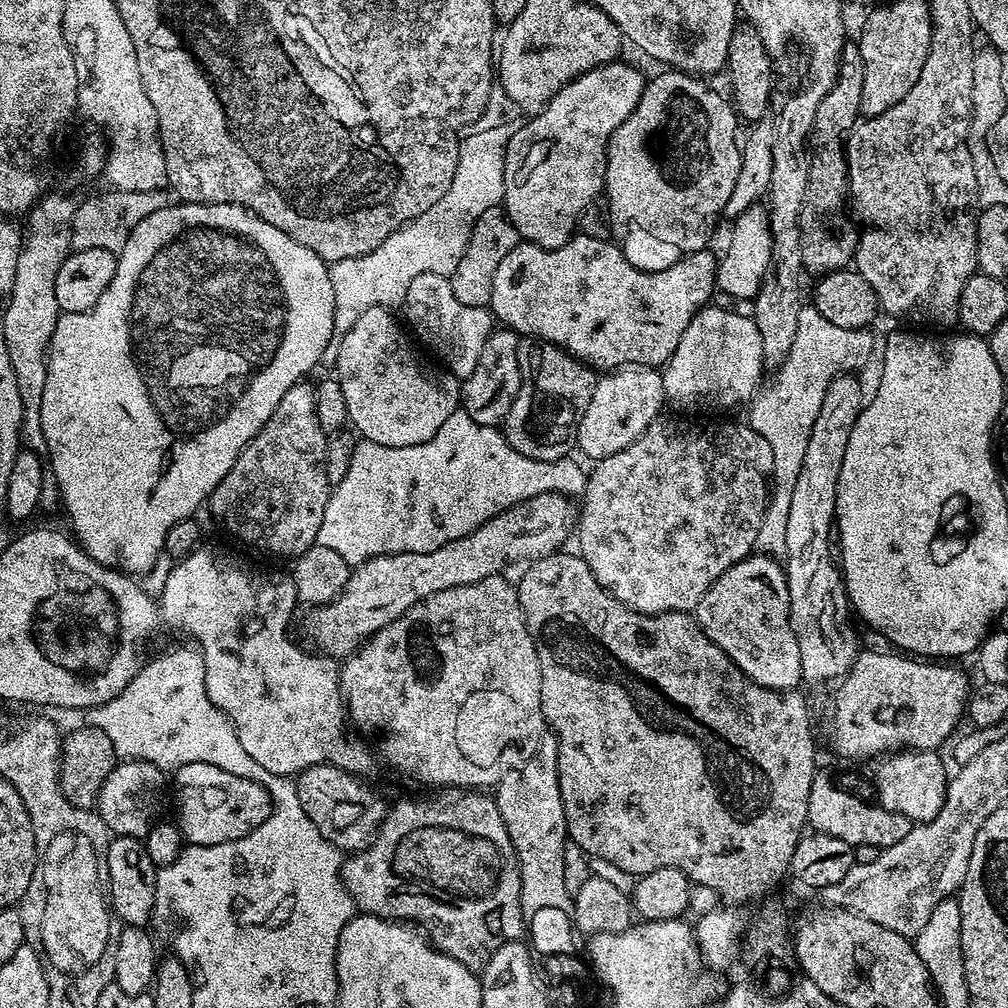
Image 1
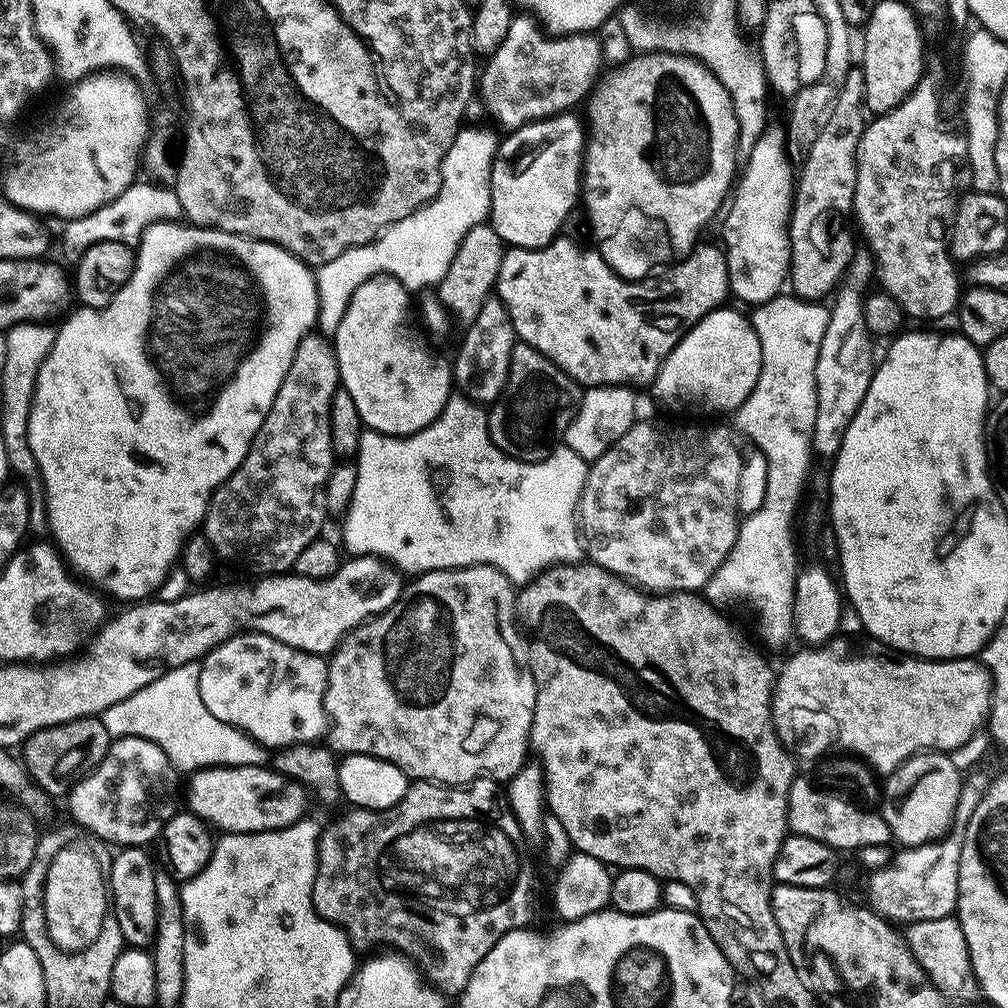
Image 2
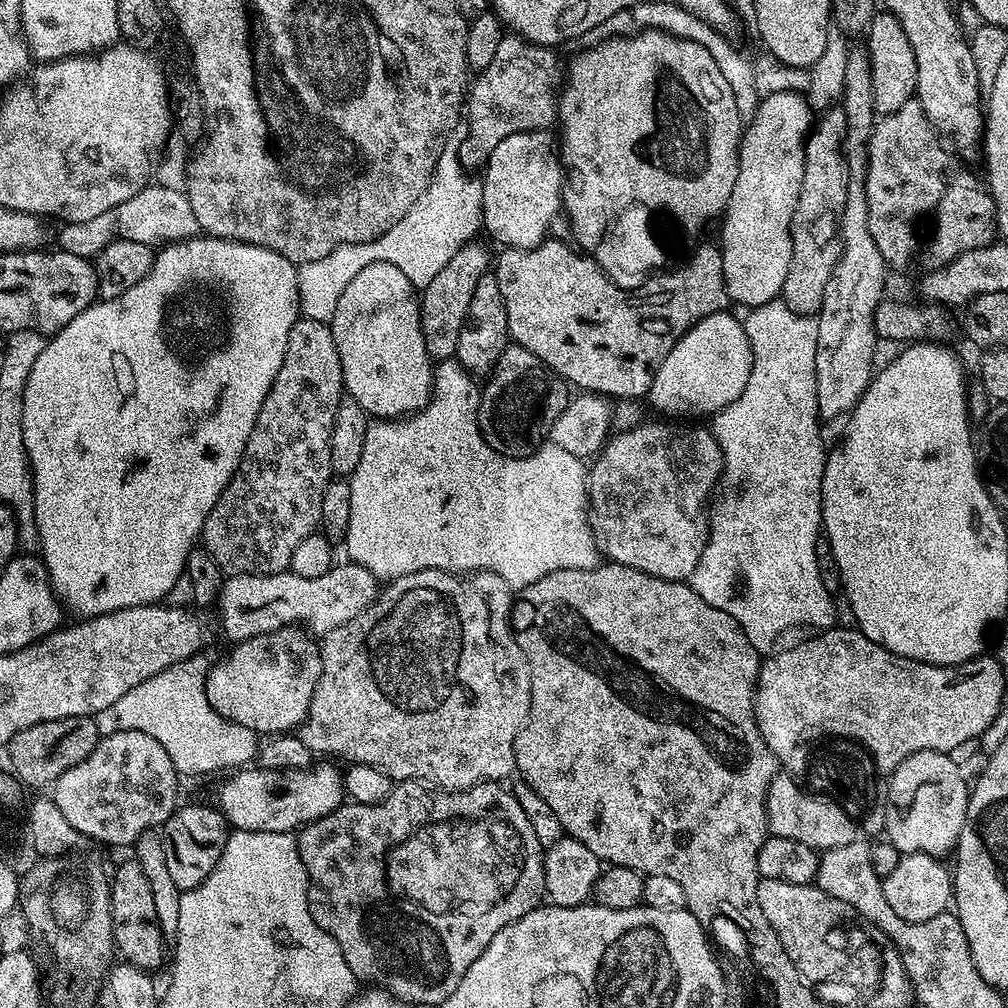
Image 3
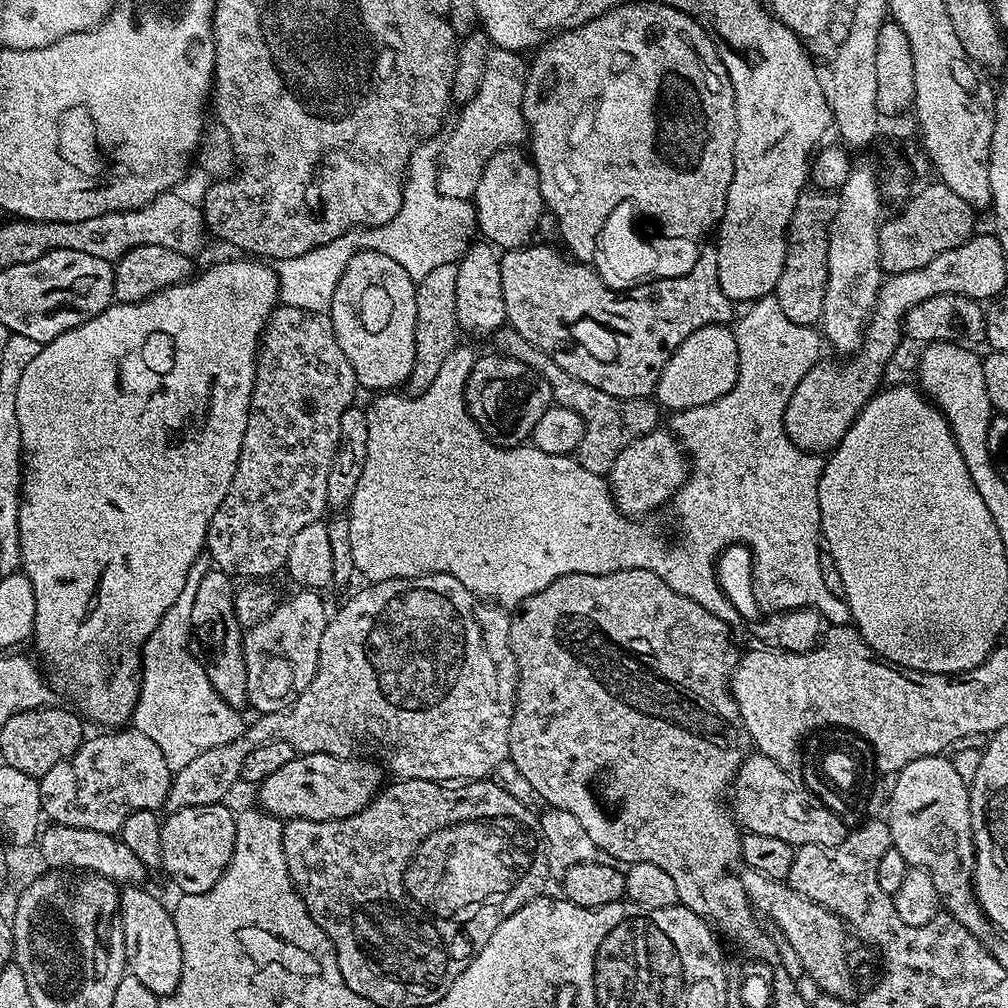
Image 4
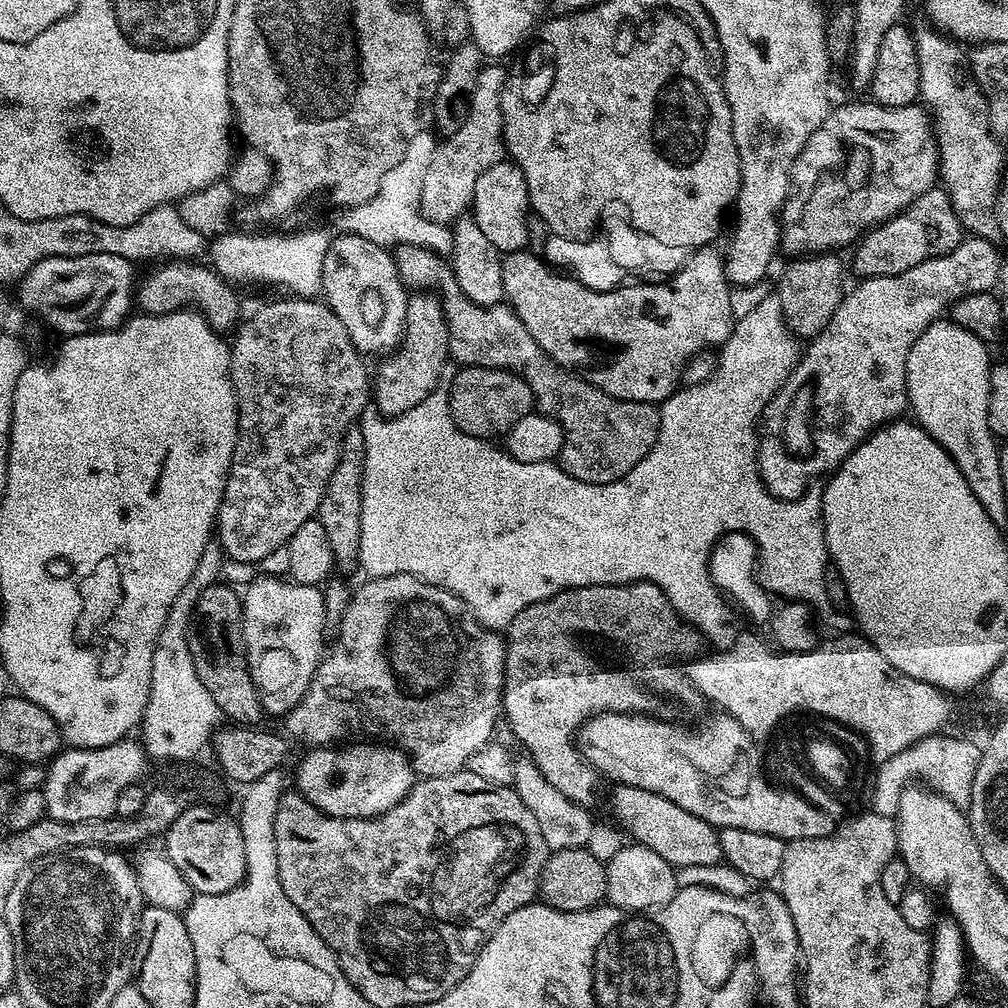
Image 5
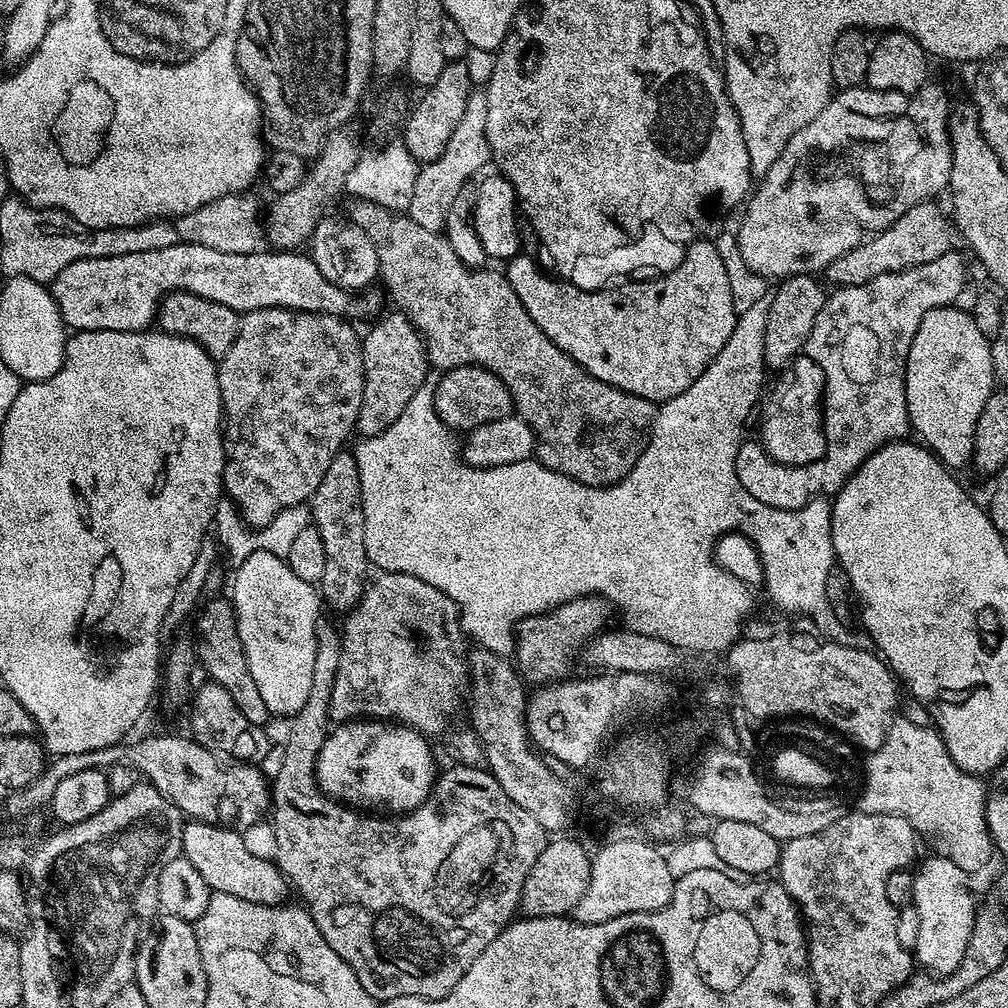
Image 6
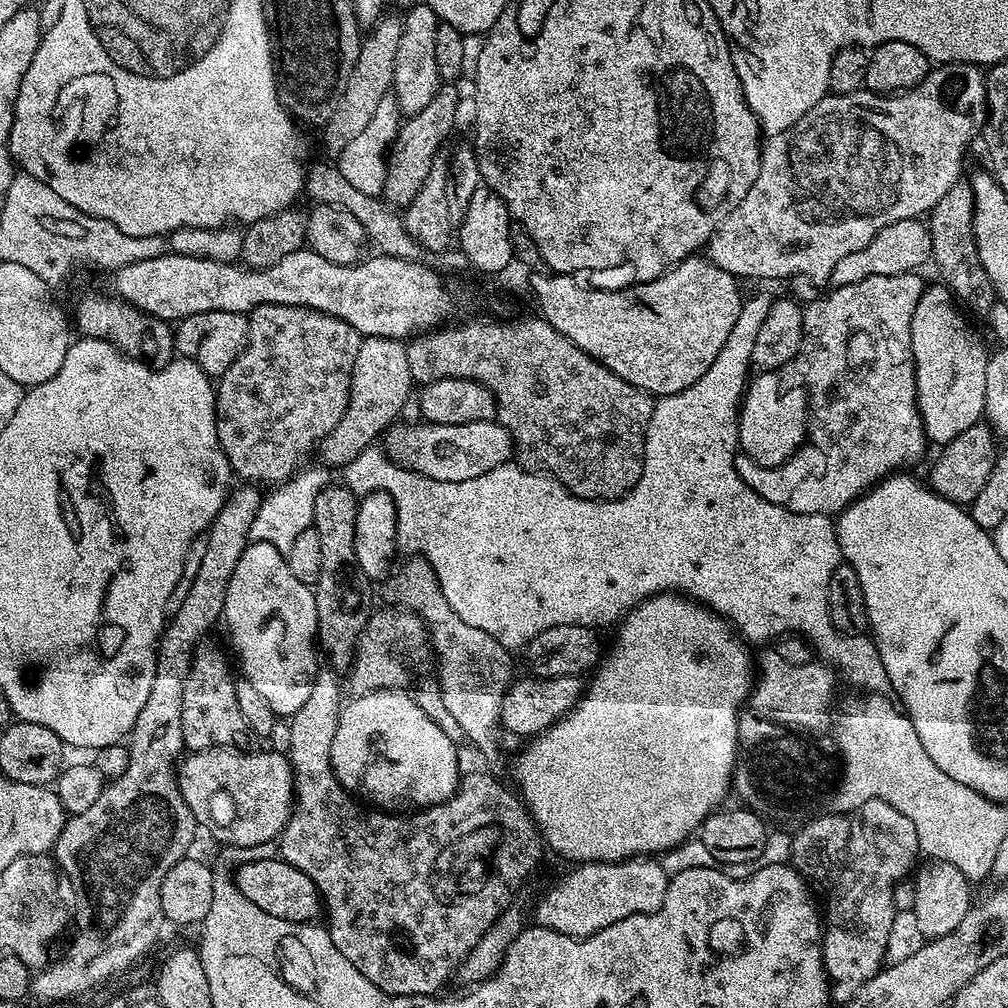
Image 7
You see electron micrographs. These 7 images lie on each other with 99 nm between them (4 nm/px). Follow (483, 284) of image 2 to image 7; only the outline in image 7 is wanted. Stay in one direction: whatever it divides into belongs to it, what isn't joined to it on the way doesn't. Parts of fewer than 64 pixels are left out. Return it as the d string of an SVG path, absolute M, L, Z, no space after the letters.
M381 336L363 337L358 346L358 358L354 358L346 414L342 414L338 426L334 426L334 430L330 430L328 437L320 443L319 463L332 470L340 470L358 458L362 450L373 447L388 428L401 419L400 411L407 406L412 388L414 392L405 345L399 340Z

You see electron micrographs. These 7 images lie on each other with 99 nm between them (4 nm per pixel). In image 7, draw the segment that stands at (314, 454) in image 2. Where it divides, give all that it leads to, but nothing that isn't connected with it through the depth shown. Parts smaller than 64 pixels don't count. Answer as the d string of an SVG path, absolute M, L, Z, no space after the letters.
M259 304L253 312L247 313L248 318L248 341L242 350L242 354L226 370L223 376L219 377L215 385L216 394L216 429L218 430L218 442L224 451L224 459L228 462L228 467L233 473L241 476L241 481L251 482L256 486L279 486L284 481L288 481L295 474L301 471L309 463L308 455L315 453L320 447L320 443L328 437L330 430L338 426L342 420L342 414L346 414L348 405L348 395L350 394L350 382L352 381L352 371L354 370L354 358L358 358L358 346L361 342L360 333L354 330L346 322L342 322L336 316L331 316L325 312L319 312L313 308L303 308L302 306L292 306L290 304Z

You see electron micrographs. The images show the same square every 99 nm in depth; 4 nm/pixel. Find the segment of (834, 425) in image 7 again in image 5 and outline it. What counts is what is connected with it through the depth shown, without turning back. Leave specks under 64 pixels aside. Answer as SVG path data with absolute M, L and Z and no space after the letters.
M969 235L944 256L930 258L910 270L902 270L902 274L861 279L860 285L841 300L828 327L815 337L813 344L816 345L803 353L798 364L799 371L816 372L810 457L819 474L835 472L836 467L881 424L891 424L909 411L906 358L910 354L910 346L914 346L921 334L949 311L955 300L966 294L991 292L997 287L1002 253L996 247L993 241Z

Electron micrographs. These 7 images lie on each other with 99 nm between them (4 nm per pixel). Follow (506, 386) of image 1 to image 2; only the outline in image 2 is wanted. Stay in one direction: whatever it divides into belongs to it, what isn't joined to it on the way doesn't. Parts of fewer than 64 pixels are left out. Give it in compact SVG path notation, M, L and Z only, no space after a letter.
M493 294L486 302L482 302L482 310L478 310L478 318L467 325L468 333L464 342L456 352L456 360L451 361L454 388L459 395L472 400L481 406L491 406L504 393L506 378L510 370L510 358L518 337L510 322L510 314L500 297Z

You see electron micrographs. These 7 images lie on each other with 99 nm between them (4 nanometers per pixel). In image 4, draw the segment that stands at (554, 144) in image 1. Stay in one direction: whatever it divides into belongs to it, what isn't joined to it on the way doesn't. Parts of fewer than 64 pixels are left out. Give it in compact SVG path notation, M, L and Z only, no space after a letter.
M516 146L494 154L494 158L486 162L486 170L482 170L482 182L478 182L474 203L476 226L487 243L500 250L531 245L532 235L537 235L540 227L540 216L546 211L531 155Z

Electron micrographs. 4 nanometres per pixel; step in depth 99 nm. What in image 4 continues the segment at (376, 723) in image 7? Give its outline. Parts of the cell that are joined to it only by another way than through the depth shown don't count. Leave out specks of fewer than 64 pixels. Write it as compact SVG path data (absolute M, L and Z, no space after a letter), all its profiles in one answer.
M298 754L286 766L261 780L259 807L281 822L341 820L358 814L381 791L381 765L363 758L347 760L330 754Z

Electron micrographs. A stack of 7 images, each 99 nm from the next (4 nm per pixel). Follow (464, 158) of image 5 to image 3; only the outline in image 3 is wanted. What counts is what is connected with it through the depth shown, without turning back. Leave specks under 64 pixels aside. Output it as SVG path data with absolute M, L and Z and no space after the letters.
M504 34L495 51L490 64L471 81L470 91L466 96L466 124L468 120L468 137L464 144L468 147L469 165L483 165L488 156L502 142L502 138L510 138L510 134L519 132L539 132L548 130L557 123L558 116L558 84L556 75L560 72L560 60L551 47L532 44L515 34Z

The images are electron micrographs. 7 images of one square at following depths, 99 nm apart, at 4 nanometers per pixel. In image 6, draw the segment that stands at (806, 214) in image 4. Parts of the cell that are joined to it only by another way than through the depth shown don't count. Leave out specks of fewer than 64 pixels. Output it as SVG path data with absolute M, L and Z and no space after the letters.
M815 275L789 276L775 285L776 292L771 293L770 314L766 314L766 338L764 339L764 367L784 368L795 361L808 347L810 330L814 330L814 318L818 318L818 310L822 310L826 299L826 288L819 284Z

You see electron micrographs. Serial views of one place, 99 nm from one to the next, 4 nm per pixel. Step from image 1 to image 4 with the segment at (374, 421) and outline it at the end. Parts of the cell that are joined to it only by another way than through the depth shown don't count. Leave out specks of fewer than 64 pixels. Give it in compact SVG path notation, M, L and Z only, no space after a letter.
M362 251L354 254L346 268L342 270L342 278L338 278L338 286L334 290L330 315L334 334L338 338L338 346L342 346L342 354L346 354L346 358L350 358L350 366L354 366L356 382L361 389L373 388L373 393L384 394L389 390L399 389L396 388L399 384L400 387L407 385L410 374L414 370L414 358L416 357L416 285L417 281L412 280L410 274L406 274L406 270L402 270L402 266L396 257L378 254L377 252Z

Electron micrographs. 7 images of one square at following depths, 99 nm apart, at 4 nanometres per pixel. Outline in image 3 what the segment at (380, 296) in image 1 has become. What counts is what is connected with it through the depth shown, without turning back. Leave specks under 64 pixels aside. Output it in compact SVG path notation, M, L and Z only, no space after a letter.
M446 150L436 164L436 174L430 186L418 198L418 202L398 221L393 228L386 230L376 240L365 244L343 244L338 246L326 258L318 262L306 262L299 265L296 277L300 291L300 310L307 319L328 324L334 310L338 310L338 298L342 290L350 286L358 270L366 270L374 262L390 262L398 266L410 278L417 289L422 290L458 254L463 244L477 239L476 231L481 231L484 222L482 210L483 179L467 176L465 165L456 161L452 150Z

